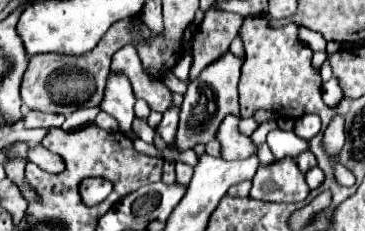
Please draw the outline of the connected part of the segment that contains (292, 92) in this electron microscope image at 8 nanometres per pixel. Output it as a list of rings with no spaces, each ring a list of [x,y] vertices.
[[[268,16],[244,18],[240,36],[246,48],[246,62],[240,78],[240,118],[250,118],[256,110],[270,110],[278,114],[278,108],[282,108],[282,116],[318,114],[322,118],[322,128],[326,128],[330,122],[330,106],[326,106],[320,96],[322,78],[318,68],[312,66],[312,50],[302,44],[296,34],[296,24],[272,28]]]

